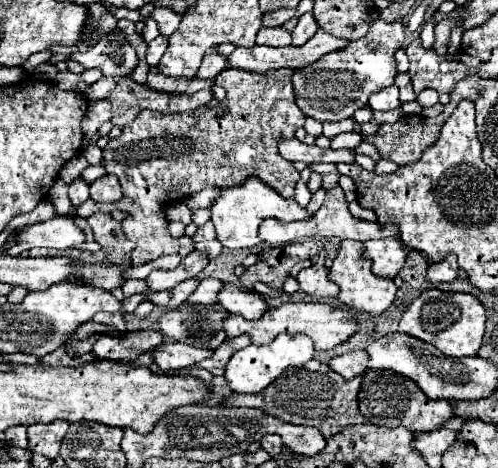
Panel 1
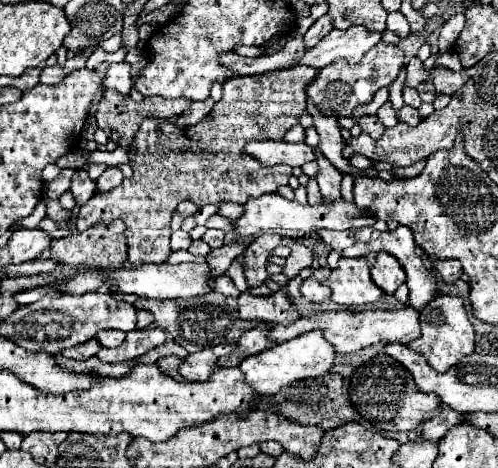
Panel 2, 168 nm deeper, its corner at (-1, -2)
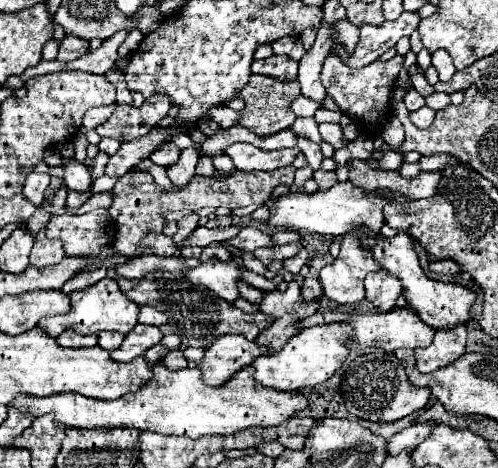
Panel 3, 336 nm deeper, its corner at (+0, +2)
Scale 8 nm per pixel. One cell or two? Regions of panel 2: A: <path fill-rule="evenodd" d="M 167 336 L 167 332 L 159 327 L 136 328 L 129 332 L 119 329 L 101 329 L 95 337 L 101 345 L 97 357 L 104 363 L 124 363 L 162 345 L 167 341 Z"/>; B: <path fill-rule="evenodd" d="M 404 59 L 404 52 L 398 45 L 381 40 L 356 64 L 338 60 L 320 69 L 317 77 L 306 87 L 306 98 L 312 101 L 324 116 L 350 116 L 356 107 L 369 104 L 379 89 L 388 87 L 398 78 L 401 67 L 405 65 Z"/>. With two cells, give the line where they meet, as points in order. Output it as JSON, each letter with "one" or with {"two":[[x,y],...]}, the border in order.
{"A":{"two":[[126,332],[125,337],[118,346],[101,347]]},"B":"one"}

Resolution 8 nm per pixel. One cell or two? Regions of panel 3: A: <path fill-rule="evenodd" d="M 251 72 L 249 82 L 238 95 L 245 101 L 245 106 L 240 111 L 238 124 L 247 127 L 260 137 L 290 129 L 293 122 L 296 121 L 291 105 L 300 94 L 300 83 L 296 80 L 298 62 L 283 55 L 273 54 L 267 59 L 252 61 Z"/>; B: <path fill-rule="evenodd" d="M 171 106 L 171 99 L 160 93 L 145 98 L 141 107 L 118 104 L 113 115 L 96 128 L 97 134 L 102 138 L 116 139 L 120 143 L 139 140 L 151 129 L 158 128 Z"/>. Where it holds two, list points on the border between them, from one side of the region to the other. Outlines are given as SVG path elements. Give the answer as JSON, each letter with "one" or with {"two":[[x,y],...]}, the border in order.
{"A":{"two":[[252,74],[273,76],[279,80],[295,80]]},"B":"one"}

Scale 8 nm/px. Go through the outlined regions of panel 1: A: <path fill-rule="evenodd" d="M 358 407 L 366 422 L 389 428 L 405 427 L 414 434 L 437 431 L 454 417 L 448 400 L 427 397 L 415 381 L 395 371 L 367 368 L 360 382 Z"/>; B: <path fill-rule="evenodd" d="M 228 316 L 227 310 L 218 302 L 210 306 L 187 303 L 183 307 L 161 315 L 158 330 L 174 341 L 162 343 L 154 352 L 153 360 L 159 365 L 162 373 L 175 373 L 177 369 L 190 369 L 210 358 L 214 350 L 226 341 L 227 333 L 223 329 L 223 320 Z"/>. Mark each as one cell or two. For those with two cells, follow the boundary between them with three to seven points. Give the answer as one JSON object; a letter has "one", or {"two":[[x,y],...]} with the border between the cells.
{"A":"one","B":{"two":[[174,342],[180,341],[185,344],[211,348],[213,350]]}}

